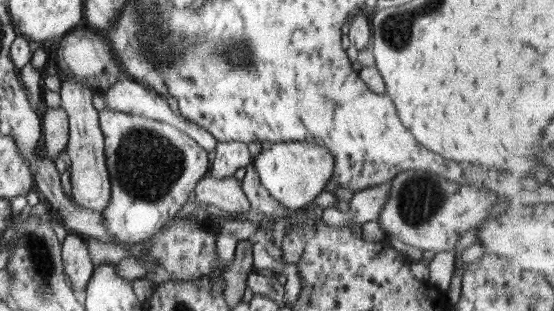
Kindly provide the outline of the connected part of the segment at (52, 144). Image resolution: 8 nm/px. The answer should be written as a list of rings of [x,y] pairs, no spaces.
[[[61,107],[48,108],[41,118],[46,156],[51,160],[57,159],[67,147],[70,138],[68,121],[68,114]]]

